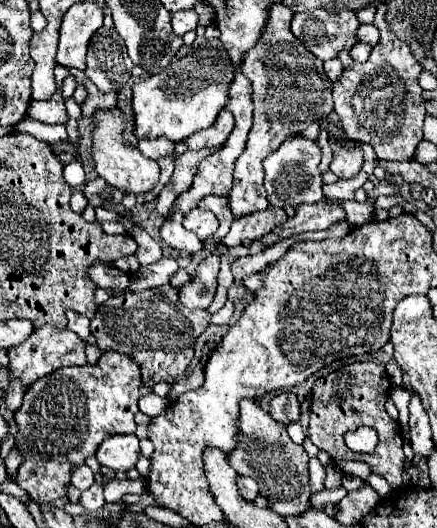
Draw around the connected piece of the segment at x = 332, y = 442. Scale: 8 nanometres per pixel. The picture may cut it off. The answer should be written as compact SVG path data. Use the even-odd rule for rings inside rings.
M356 362L350 366L344 366L320 380L314 382L314 398L310 408L310 426L308 426L308 438L318 446L318 450L324 450L330 454L332 460L362 460L372 468L372 474L378 474L388 480L392 488L402 486L402 470L386 470L386 468L404 468L406 456L402 452L402 436L400 426L396 420L392 420L384 404L388 400L390 392L390 378L384 370L384 366L374 362ZM360 426L370 426L378 432L378 446L372 454L358 454L352 452L344 444L344 434L348 430L356 430Z

